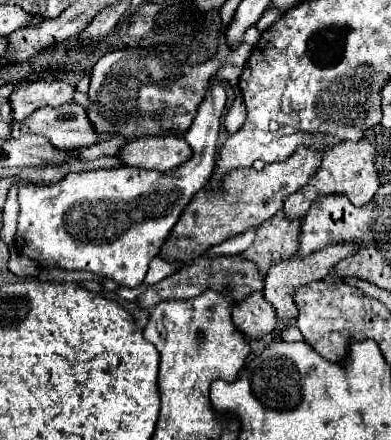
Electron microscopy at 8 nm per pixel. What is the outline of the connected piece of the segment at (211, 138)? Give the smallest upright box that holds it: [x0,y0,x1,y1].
[17,83,225,287]

